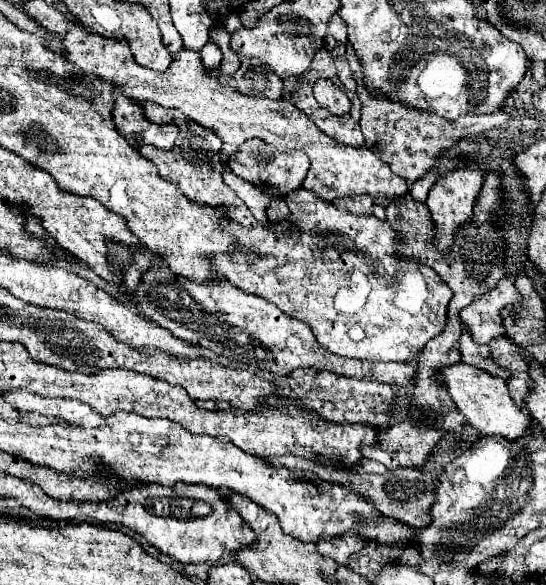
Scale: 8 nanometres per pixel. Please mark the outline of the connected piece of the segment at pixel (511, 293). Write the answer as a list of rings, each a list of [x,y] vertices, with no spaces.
[[[503,278],[497,288],[475,298],[471,306],[461,310],[461,324],[469,330],[473,342],[487,344],[491,338],[505,334],[499,312],[511,302],[519,302],[519,294],[513,286],[513,278]]]

